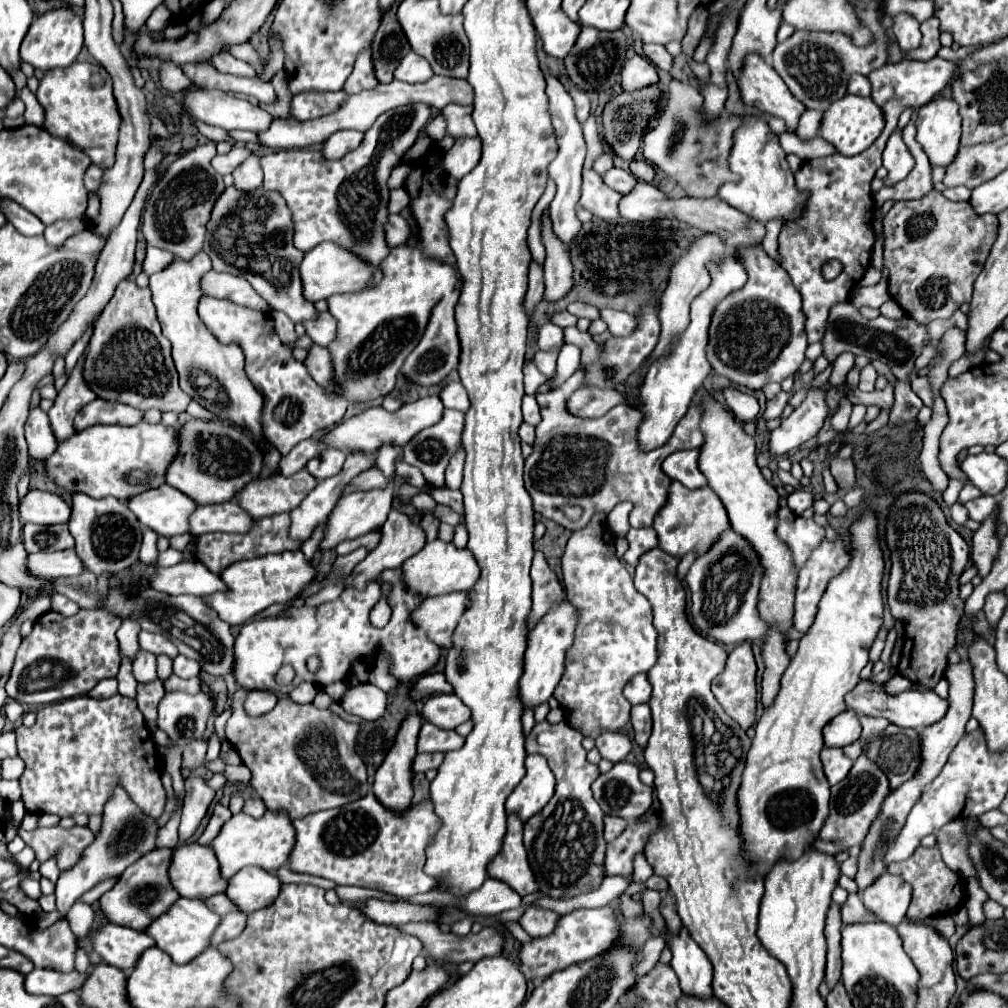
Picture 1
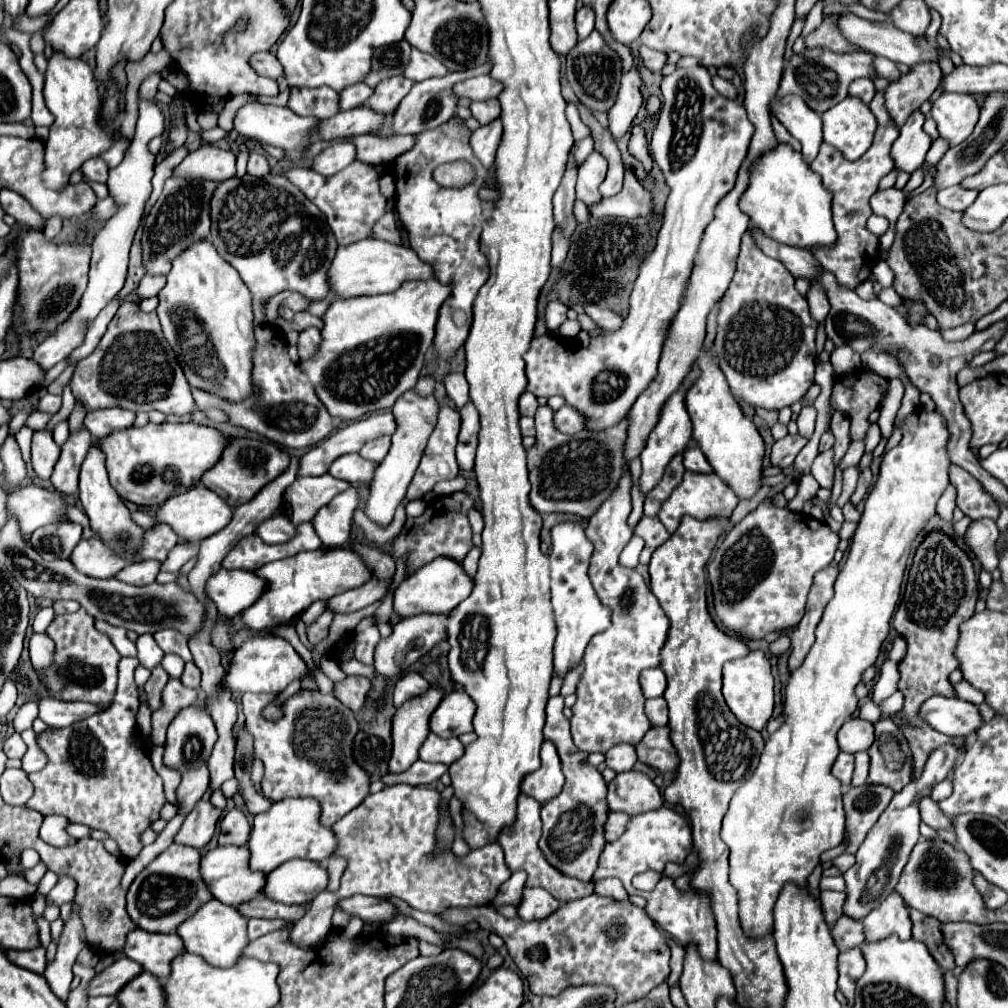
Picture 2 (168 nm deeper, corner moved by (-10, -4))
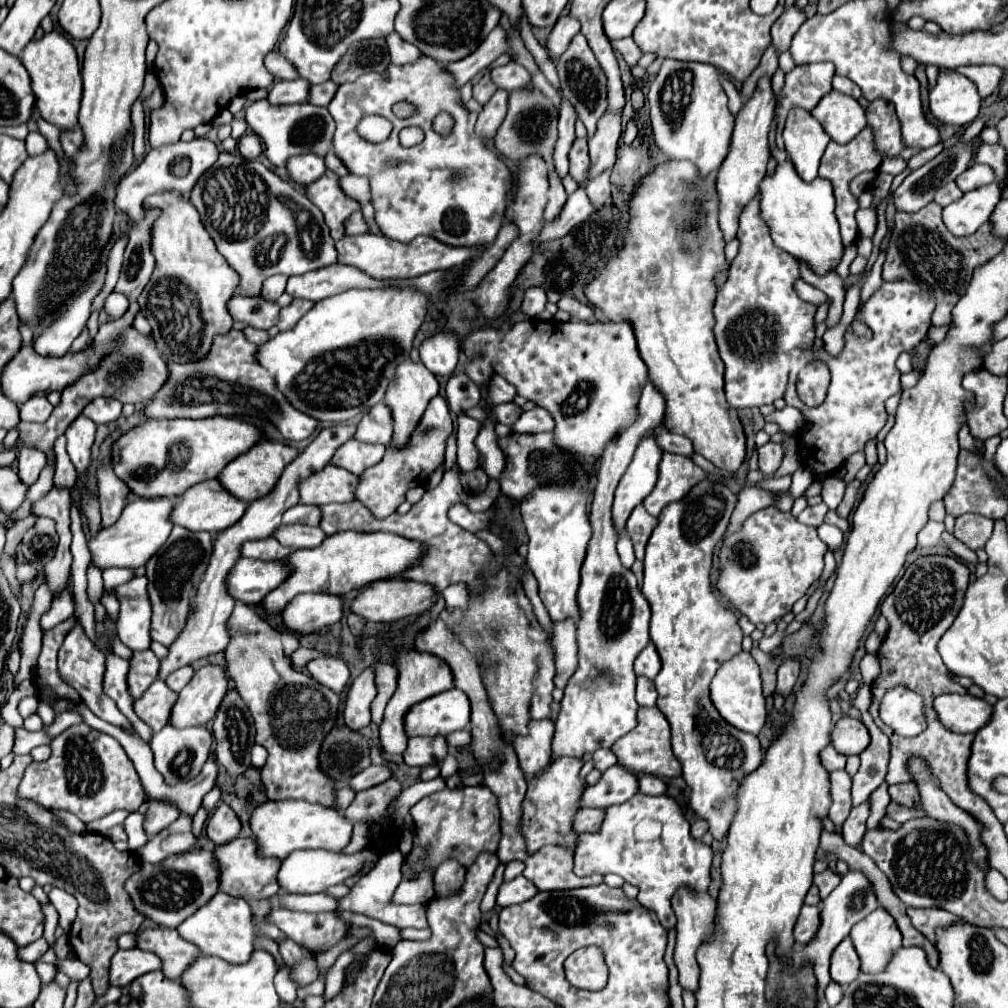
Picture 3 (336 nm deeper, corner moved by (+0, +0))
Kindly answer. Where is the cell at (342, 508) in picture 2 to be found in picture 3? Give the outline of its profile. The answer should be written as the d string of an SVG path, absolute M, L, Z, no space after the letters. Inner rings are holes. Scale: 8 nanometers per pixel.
M296 504L290 510L282 514L280 524L310 524L318 526L320 524L320 508L318 506L306 506L306 504Z

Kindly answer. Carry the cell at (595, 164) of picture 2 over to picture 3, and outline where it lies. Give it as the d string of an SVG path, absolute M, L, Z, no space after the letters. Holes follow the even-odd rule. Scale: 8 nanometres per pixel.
M576 138L574 146L570 148L570 174L576 182L582 182L588 176L590 158L588 158L588 146L586 138Z

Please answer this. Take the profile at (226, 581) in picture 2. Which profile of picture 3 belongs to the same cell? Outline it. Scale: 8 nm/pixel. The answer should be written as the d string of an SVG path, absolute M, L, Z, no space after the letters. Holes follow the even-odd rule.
M240 558L230 572L228 592L246 604L260 604L268 592L278 588L284 578L292 572L292 566L286 560L262 562Z

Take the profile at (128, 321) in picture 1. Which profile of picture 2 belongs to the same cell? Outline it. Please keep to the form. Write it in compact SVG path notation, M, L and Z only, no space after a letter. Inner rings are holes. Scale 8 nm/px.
M122 302L114 320L96 350L76 364L70 388L80 398L86 410L98 408L126 408L132 412L158 410L162 414L184 416L196 410L190 384L160 330L156 312L142 312L134 302Z

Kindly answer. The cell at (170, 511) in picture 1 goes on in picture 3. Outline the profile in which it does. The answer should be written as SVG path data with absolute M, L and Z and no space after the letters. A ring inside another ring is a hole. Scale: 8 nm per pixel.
M206 480L206 482L200 482L196 486L188 488L182 496L176 498L176 504L172 510L174 514L170 518L174 524L180 524L194 532L198 532L198 530L220 532L220 530L226 530L228 526L236 524L242 518L242 514L246 512L246 508L248 508L248 502L240 502L240 498L234 498L216 480Z

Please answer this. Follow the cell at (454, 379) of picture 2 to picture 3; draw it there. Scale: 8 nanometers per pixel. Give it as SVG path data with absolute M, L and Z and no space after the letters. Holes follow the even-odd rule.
M440 330L430 334L420 344L420 358L436 376L452 376L460 358L460 342L454 330Z

